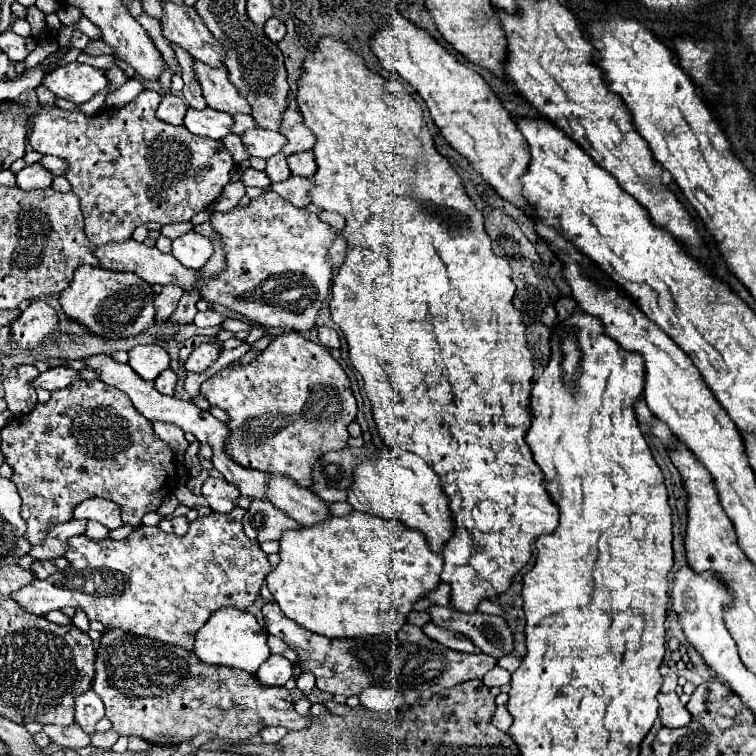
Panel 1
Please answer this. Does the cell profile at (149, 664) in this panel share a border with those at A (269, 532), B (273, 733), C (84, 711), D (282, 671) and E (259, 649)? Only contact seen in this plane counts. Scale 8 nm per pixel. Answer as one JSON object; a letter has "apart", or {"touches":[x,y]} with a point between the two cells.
{"A":"apart","B":{"touches":[275,725]},"C":{"touches":[100,698]},"D":{"touches":[266,684]},"E":{"touches":[221,664]}}

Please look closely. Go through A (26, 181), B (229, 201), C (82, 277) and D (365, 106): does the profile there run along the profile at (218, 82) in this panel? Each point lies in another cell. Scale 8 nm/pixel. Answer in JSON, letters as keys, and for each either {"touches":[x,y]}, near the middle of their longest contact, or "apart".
{"A":"apart","B":"apart","C":"apart","D":"apart"}

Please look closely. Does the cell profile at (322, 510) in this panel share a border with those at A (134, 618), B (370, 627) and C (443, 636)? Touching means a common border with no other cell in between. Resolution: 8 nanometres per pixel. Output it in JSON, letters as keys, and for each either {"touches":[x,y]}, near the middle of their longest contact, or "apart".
{"A":"apart","B":{"touches":[318,523]},"C":"apart"}

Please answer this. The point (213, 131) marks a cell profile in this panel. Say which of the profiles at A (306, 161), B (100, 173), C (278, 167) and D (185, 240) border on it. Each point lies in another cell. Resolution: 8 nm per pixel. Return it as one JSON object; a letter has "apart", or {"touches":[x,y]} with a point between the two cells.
{"A":"apart","B":{"touches":[200,135]},"C":"apart","D":"apart"}

